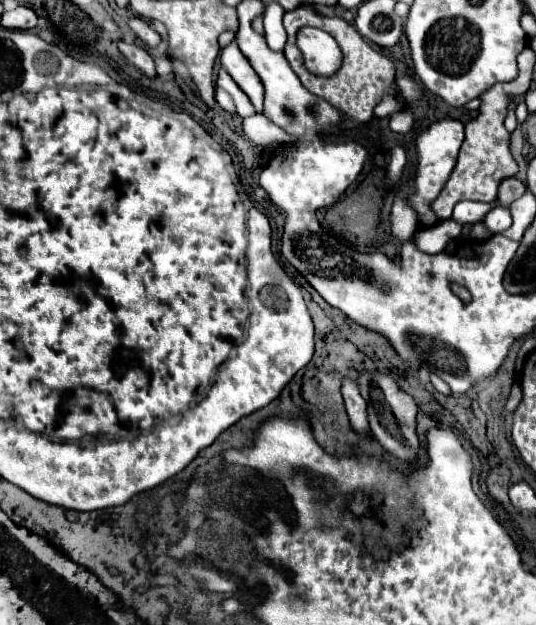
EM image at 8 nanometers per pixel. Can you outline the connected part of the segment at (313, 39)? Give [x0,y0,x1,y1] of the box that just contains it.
[299,27,341,75]

